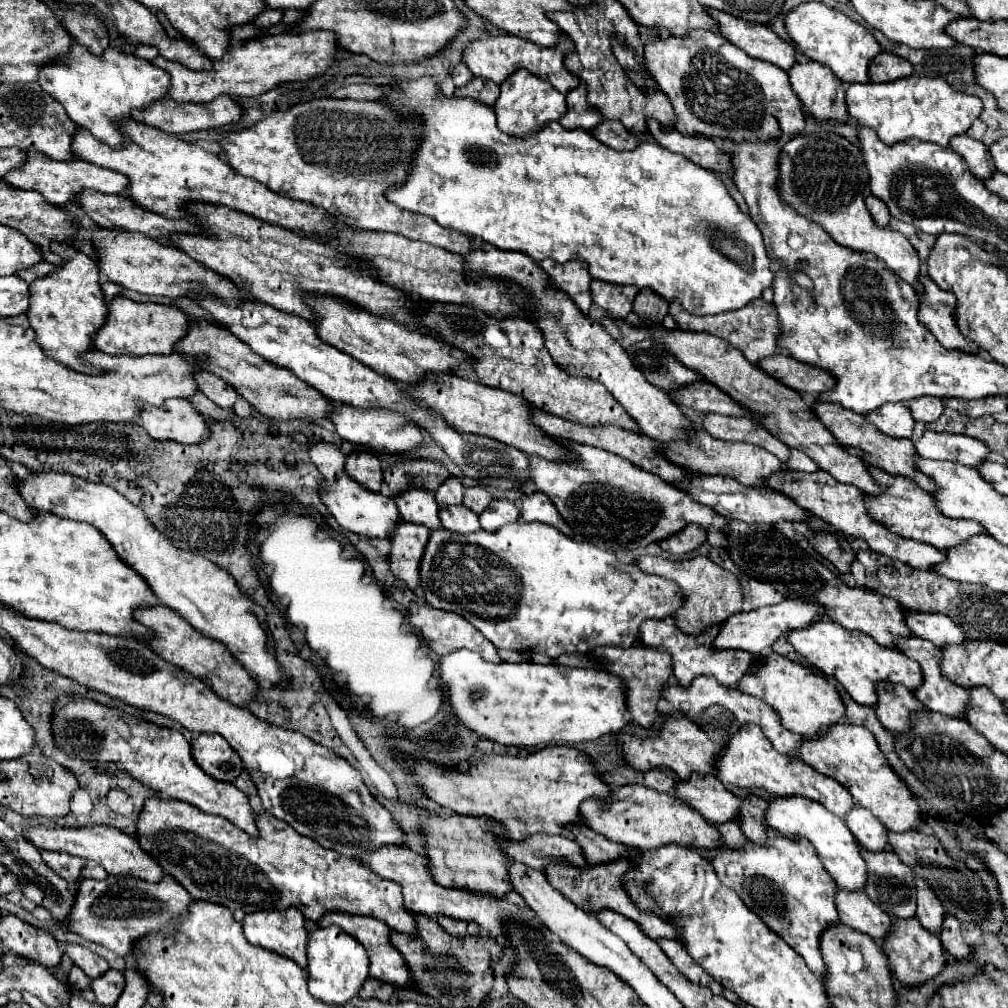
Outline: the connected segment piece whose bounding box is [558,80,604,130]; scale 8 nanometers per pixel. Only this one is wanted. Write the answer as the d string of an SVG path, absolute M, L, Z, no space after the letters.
M582 80L578 84L578 88L574 88L566 94L566 102L568 102L568 112L558 120L564 128L592 130L596 124L604 122L604 116L594 106L588 104L586 86Z

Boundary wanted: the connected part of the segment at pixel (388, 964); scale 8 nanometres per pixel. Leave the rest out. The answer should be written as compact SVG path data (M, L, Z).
M328 912L324 914L324 918L318 920L318 926L330 926L336 924L340 926L346 934L350 934L352 938L356 938L368 952L370 958L370 976L378 978L382 982L390 982L394 986L402 986L402 988L410 988L410 974L408 974L408 966L404 964L404 960L400 958L398 950L394 950L392 942L388 942L388 926L376 918L370 916L358 916L358 914L346 914L346 912Z

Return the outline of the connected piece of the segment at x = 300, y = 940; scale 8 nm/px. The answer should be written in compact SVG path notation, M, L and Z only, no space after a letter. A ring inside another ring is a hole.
M294 906L286 910L260 910L260 912L250 912L242 920L244 926L244 936L248 938L250 944L262 946L266 950L278 952L290 960L294 960L298 966L306 968L306 942L308 942L308 930L306 930L306 920Z

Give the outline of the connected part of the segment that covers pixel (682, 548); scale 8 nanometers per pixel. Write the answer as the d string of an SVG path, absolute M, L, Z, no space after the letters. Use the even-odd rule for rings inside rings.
M686 526L682 528L678 534L670 536L670 538L664 538L660 542L660 546L672 554L672 556L682 556L686 552L692 552L696 550L698 546L702 546L706 540L706 530L702 526Z

